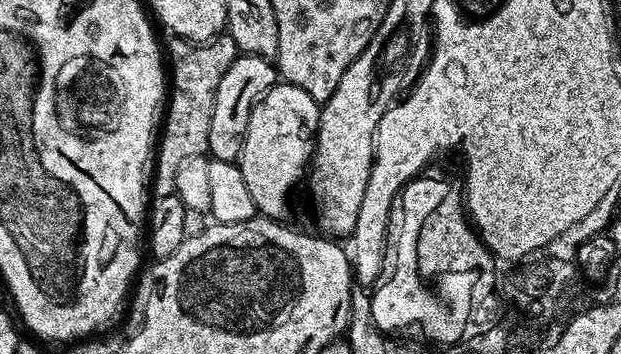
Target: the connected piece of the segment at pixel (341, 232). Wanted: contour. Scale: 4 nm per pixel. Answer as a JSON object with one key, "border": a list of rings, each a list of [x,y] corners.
{"border":[[[371,45],[366,46],[363,54],[347,66],[335,94],[321,104],[321,121],[317,127],[317,138],[311,167],[307,172],[309,192],[317,207],[317,224],[322,233],[329,238],[352,237],[355,218],[359,218],[359,202],[367,190],[369,175],[373,169],[373,146],[377,127],[385,113],[377,104],[373,108],[367,104],[369,90],[369,70],[371,70]]]}

